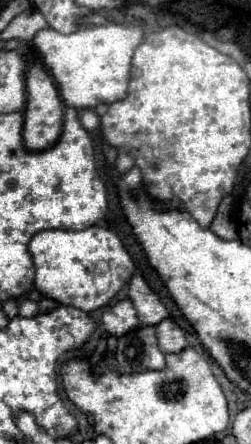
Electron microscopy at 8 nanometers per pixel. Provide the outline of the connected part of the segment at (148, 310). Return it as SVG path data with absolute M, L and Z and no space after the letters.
M134 276L128 284L128 296L138 310L138 318L142 326L156 326L158 322L168 318L166 306L160 302L156 292L150 290L142 276Z

